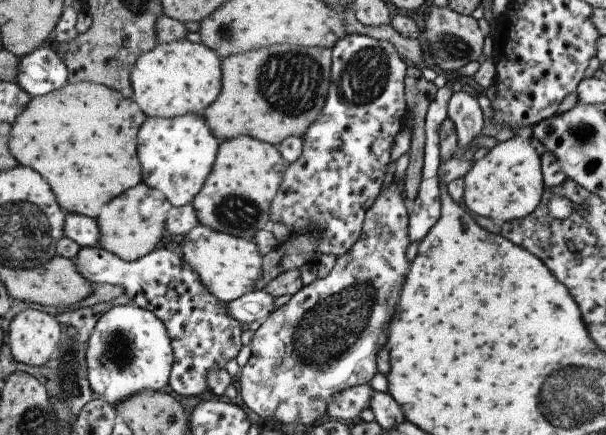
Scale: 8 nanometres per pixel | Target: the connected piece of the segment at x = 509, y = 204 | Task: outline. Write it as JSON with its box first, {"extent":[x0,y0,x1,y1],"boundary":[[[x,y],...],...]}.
{"extent":[461,134,545,223],"boundary":[[[516,134],[506,141],[496,143],[483,158],[473,161],[461,179],[461,197],[466,208],[472,214],[500,223],[520,220],[530,214],[538,206],[545,187],[534,144],[530,138],[523,139]]]}

